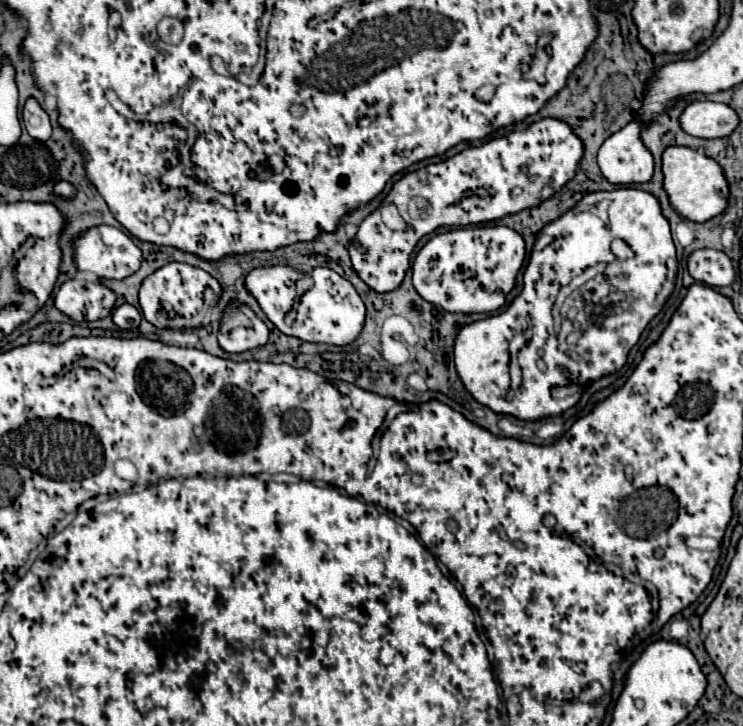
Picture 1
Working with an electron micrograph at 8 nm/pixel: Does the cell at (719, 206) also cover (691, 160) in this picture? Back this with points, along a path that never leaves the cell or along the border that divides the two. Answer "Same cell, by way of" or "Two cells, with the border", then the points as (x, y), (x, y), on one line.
Same cell, by way of (698, 190)

